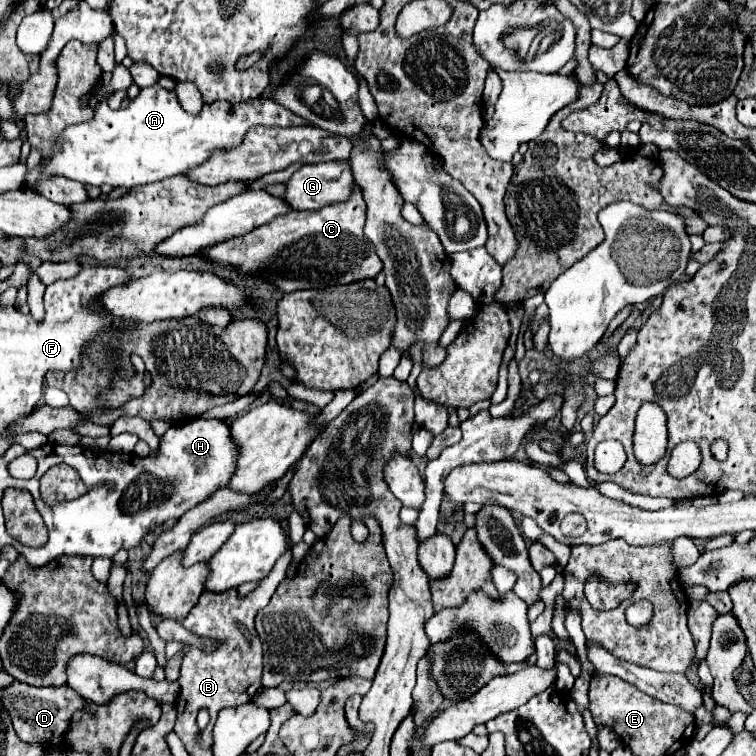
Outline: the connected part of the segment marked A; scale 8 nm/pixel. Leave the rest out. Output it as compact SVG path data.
M160 85L142 89L126 109L118 111L108 107L111 94L105 96L90 121L64 129L54 147L54 155L44 157L42 163L30 175L26 175L24 183L28 183L28 187L34 187L36 179L44 171L44 175L64 175L96 187L108 183L110 187L132 189L162 181L162 177L168 179L188 173L192 167L210 159L216 151L230 151L232 147L238 147L240 139L244 139L244 133L248 133L252 127L292 127L308 123L290 109L262 97L242 103L204 103L202 111L192 115L180 107L174 91L168 91Z

